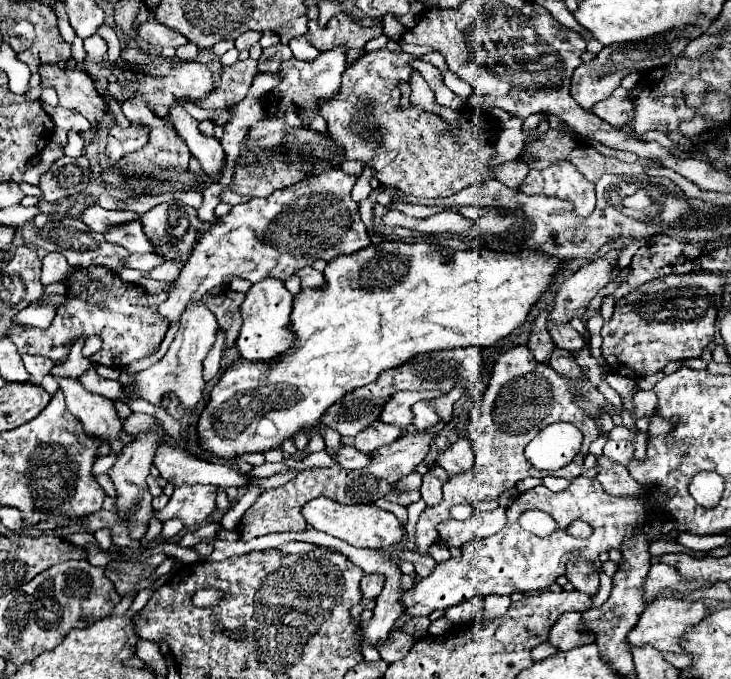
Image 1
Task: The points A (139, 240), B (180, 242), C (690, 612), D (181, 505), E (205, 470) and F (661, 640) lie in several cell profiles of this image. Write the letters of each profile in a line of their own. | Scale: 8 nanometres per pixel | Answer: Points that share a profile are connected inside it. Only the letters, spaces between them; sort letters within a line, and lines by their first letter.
A
B
C F
D
E

